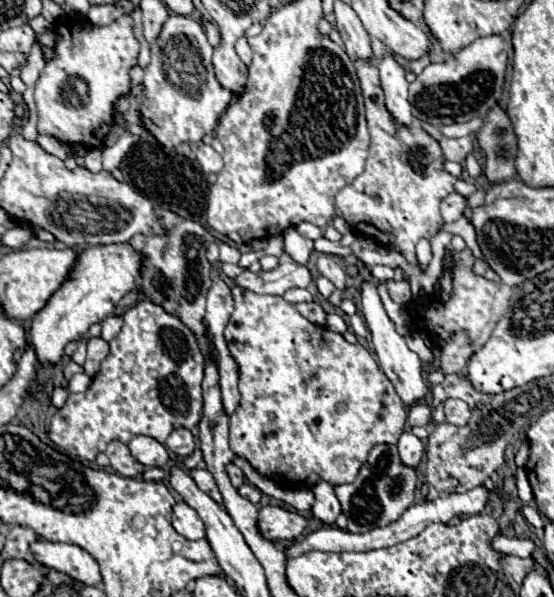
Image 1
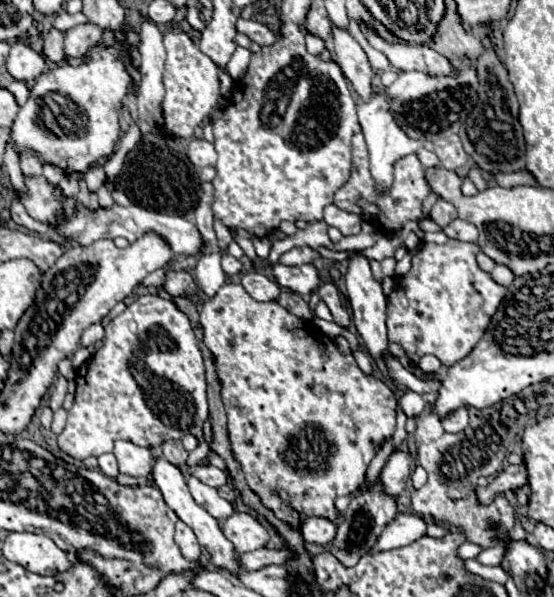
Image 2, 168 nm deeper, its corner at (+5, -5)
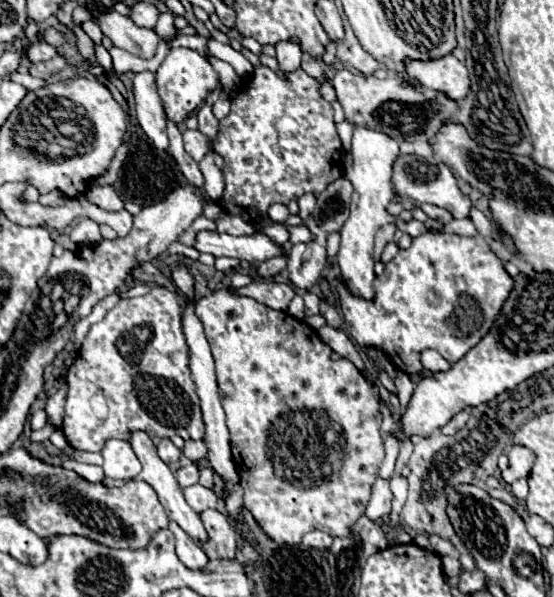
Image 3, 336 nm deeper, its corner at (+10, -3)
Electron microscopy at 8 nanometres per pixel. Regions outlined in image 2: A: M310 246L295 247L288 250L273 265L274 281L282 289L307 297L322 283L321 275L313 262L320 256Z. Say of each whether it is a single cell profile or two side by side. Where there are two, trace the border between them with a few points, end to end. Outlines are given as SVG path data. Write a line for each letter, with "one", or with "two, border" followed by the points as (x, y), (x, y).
A: two, border (278, 263), (280, 262), (285, 265), (301, 265), (305, 262), (312, 263)

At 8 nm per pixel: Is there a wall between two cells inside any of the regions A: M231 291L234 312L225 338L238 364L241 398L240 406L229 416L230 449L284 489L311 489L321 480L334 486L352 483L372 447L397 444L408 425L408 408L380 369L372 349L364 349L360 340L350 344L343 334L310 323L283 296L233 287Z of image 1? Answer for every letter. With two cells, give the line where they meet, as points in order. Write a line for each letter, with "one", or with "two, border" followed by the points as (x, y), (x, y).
A: one

